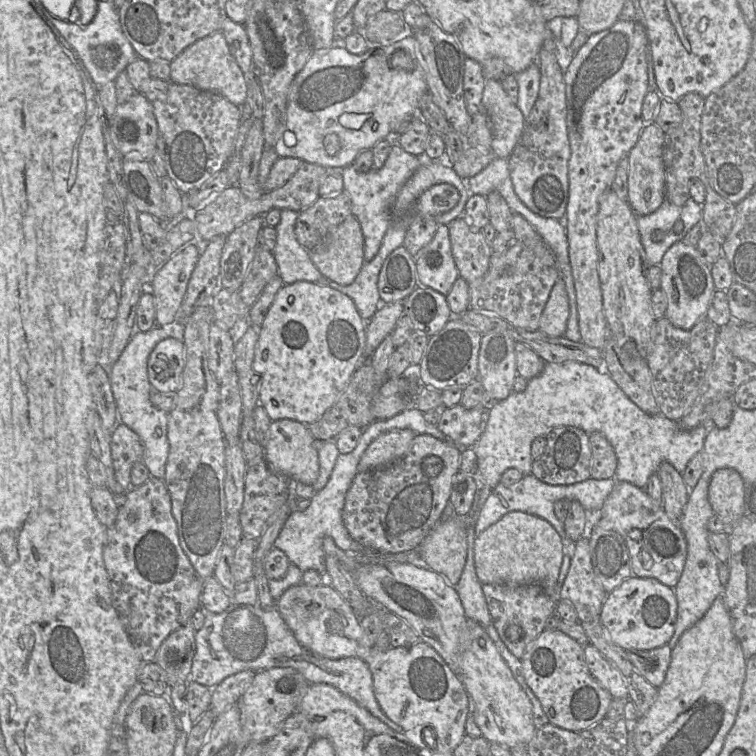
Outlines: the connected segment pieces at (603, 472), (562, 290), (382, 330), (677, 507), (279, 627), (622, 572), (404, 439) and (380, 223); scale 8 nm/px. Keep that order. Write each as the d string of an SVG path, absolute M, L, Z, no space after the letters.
M600 432L589 434L591 449L590 478L609 479L615 477L617 457L611 444Z
M559 277L552 287L543 308L538 329L548 336L564 336L569 313L569 301L565 283Z
M404 302L381 304L366 322L365 357L371 357L386 336L392 333L404 313Z
M662 462L657 473L662 485L662 507L668 518L680 526L690 489L684 483L682 475L668 462Z
M232 603L222 614L208 615L206 628L198 632L197 653L190 681L212 690L225 679L242 671L263 672L287 667L300 672L310 684L334 686L396 733L405 733L381 710L374 694L372 672L367 663L355 657L324 658L307 650L296 640L276 608L264 610L259 605Z
M595 525L589 537L592 569L607 594L631 577L631 558L622 535Z
M393 429L377 437L362 454L358 472L387 466L406 455L416 433Z
M393 144L390 153L380 169L358 172L353 165L341 170L343 191L351 200L352 215L358 220L364 237L364 263L377 254L382 239L391 224L392 205L402 186L423 163L423 157L416 157Z

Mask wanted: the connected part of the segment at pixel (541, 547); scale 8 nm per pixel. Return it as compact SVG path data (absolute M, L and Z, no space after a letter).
M520 511L509 512L475 538L473 551L476 575L481 584L537 584L553 600L560 600L558 576L564 555L563 542L545 519Z

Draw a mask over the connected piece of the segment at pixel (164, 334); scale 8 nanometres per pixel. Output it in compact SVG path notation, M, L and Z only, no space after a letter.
M172 322L164 326L154 326L147 332L135 331L119 359L110 366L110 384L116 402L119 423L132 429L140 437L144 446L141 462L154 478L164 480L169 455L168 413L156 408L150 401L151 384L148 379L148 359L156 345L166 338L184 340L185 324Z

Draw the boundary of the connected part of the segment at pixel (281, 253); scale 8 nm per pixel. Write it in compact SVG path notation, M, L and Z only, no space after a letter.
M281 210L280 222L275 226L276 245L272 251L284 284L297 281L317 283L323 276L310 258L307 249L299 244L295 236L295 223L298 213L293 210Z

